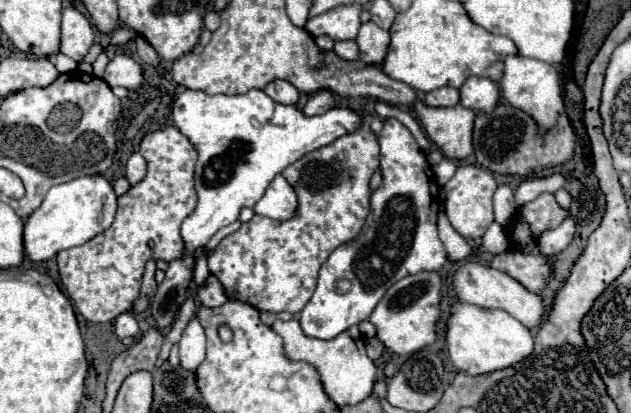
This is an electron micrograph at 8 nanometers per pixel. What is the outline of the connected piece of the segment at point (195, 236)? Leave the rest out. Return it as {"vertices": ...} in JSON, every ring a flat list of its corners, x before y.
{"vertices":[[187,89,177,97,177,101,173,105,173,121,175,121,175,127,183,135,189,137,189,141,195,145,195,149,199,153,199,161,195,167,195,189,197,189,199,201,197,201,195,211,181,225,181,237,185,241,185,257,169,263,165,281,159,285,159,289,151,301,151,313,153,313,155,325,159,329,167,329,173,323,179,307,185,301,187,287,193,281,193,251,197,247,205,245,221,227,237,221,239,211,243,207,255,207,255,203,263,197,263,193,269,187,269,183,273,181,273,177,279,175,287,165,299,161,305,153,315,151,323,145,329,145,337,137,355,131,361,117,357,115,357,111,353,111,349,107,335,107,323,115,309,117,297,105,275,103,261,89,251,89,243,95,207,95,203,91]]}

